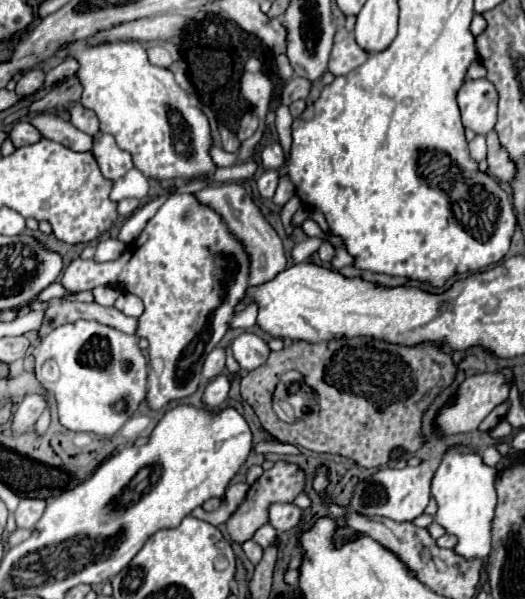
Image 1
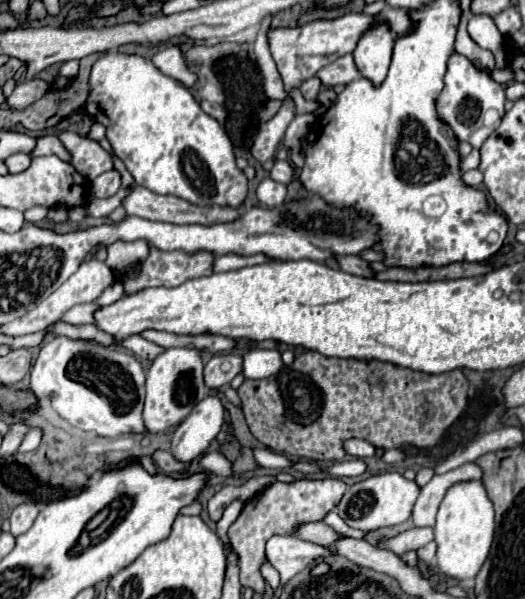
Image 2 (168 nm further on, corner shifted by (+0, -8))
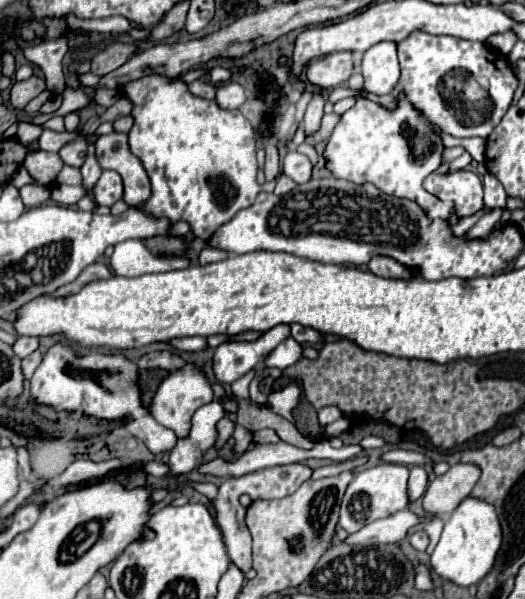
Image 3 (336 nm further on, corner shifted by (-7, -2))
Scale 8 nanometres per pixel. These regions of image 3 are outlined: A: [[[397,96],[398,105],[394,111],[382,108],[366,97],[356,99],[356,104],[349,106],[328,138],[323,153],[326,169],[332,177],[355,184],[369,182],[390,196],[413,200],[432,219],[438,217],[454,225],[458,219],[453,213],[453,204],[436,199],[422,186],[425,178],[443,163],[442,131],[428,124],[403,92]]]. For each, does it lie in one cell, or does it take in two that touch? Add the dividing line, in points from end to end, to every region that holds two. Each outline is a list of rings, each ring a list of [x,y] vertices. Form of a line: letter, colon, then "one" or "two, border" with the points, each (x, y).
A: one

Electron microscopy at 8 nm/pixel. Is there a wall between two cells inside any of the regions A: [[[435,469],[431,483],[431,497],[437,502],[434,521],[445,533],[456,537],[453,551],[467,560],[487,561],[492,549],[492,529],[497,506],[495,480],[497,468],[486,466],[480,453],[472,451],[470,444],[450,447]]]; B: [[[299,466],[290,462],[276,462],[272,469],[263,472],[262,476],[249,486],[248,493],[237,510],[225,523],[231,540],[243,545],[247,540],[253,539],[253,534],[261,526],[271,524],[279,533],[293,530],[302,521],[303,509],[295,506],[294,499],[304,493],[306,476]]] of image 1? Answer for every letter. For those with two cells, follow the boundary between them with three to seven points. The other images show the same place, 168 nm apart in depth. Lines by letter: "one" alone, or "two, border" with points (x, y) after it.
A: one
B: two, border (293, 503), (273, 503), (268, 508), (269, 522)

